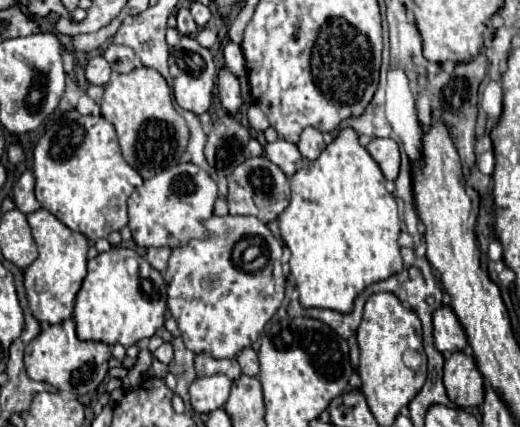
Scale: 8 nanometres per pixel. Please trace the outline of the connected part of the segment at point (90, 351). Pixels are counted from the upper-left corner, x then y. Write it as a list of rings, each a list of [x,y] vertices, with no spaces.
[[[65,319],[63,323],[49,325],[25,347],[25,369],[33,381],[43,381],[59,391],[85,395],[95,391],[107,375],[111,351],[109,345],[99,341],[81,341],[75,335],[75,321]]]

